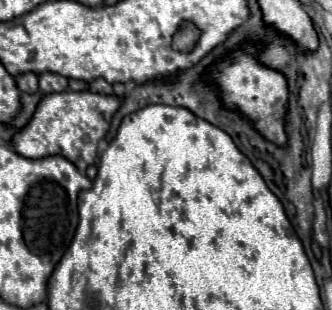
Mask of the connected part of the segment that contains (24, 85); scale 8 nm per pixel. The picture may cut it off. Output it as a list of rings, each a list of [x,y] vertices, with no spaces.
[[[22,73],[16,77],[16,85],[24,93],[36,93],[38,91],[38,77],[36,77],[36,73]]]

